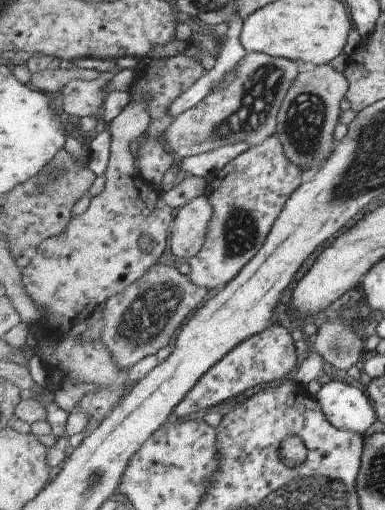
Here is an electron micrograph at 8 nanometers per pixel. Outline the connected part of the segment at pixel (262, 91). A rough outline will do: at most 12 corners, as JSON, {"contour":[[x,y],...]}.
{"contour":[[246,52],[179,114],[180,159],[261,145],[304,65]]}

